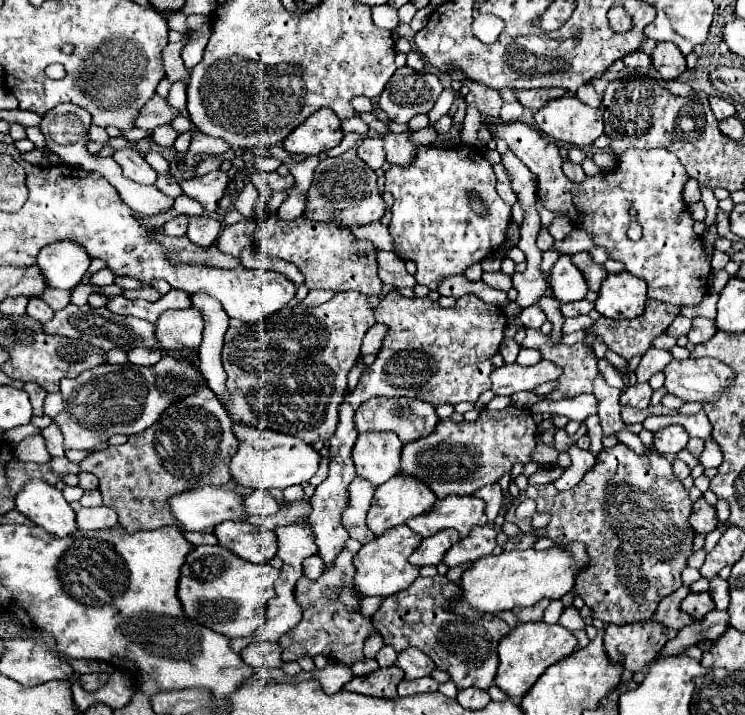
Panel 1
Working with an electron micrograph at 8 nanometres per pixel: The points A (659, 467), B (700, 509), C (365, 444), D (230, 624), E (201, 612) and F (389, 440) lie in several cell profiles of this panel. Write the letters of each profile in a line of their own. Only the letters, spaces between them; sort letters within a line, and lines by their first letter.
A
B
C F
D E

